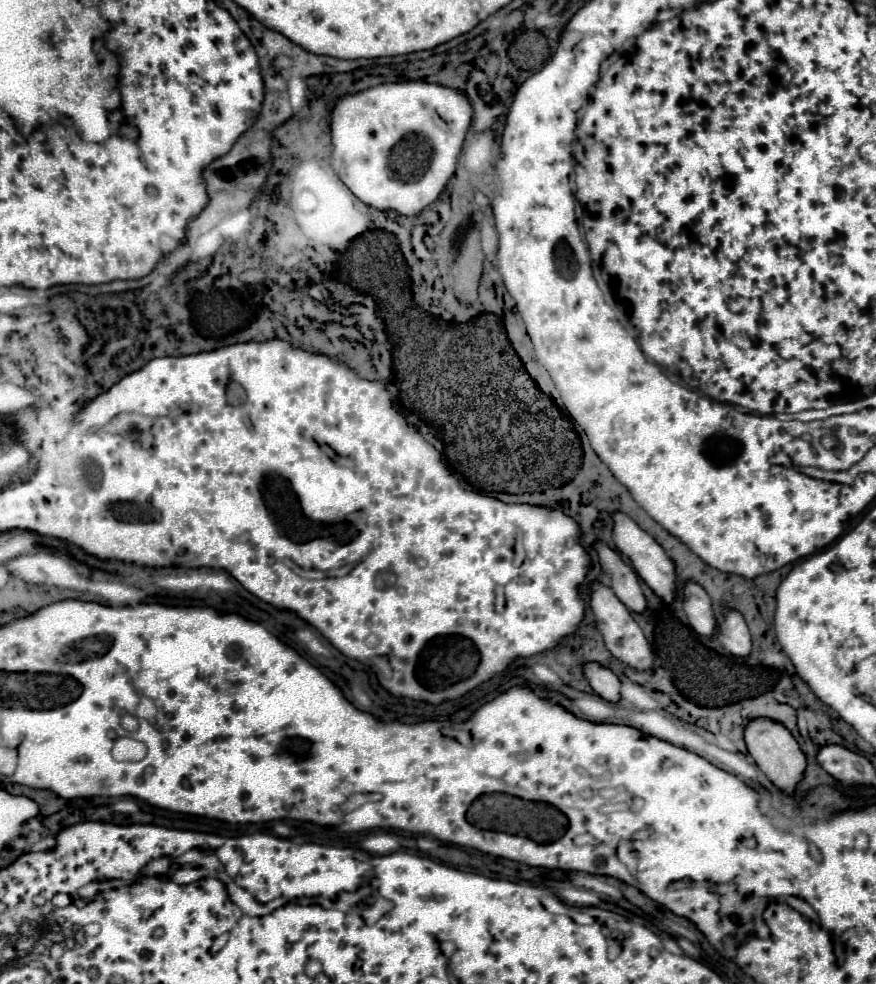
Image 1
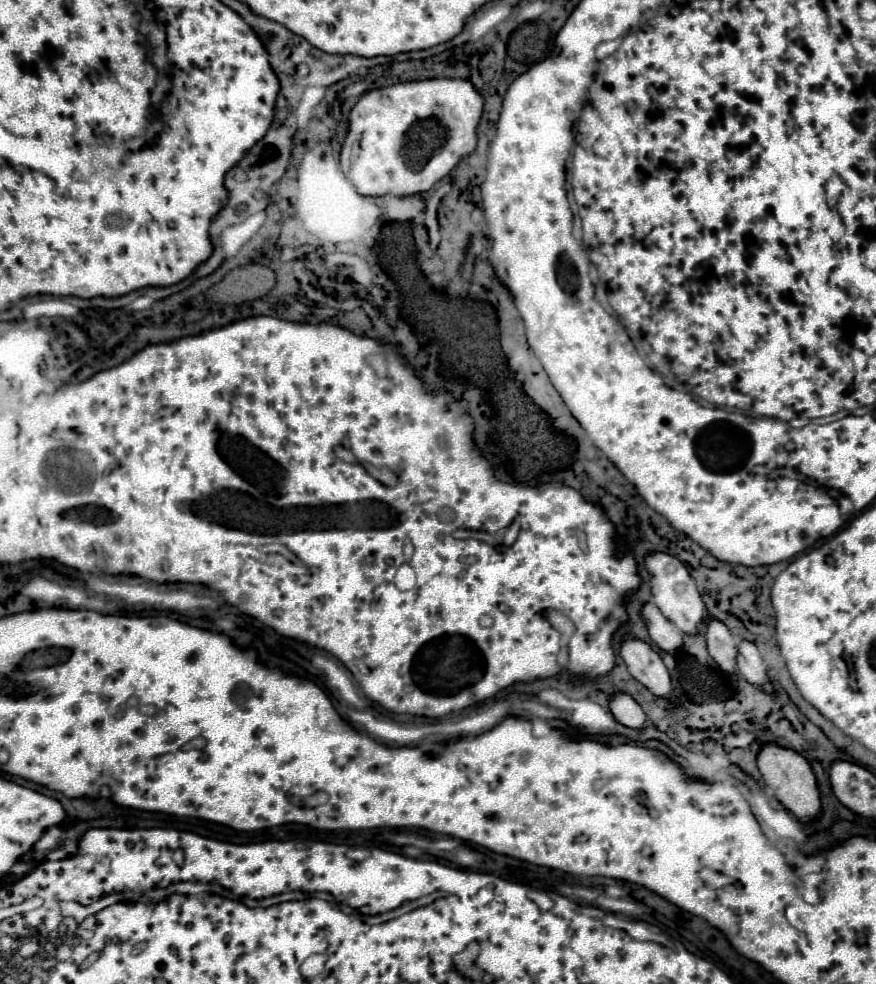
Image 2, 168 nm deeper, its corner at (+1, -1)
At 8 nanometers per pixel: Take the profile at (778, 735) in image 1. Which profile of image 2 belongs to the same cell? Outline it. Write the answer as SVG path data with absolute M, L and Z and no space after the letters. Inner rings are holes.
M767 743L759 751L757 765L765 779L765 785L775 793L775 797L781 801L781 805L787 807L803 825L811 825L811 821L821 815L821 793L817 787L817 779L811 771L811 765L807 763L807 759L803 755L799 755L793 749L783 749L779 745Z

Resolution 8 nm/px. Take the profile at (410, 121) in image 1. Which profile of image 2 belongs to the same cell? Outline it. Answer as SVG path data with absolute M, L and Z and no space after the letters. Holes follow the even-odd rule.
M425 79L397 83L365 93L349 115L349 133L341 149L341 171L361 195L395 193L399 197L429 191L461 157L475 151L477 125L483 113L483 95L467 79Z

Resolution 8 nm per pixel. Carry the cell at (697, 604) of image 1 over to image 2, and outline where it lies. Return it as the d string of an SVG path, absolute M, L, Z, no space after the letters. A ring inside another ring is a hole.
M707 619L707 649L723 673L733 675L737 671L737 639L717 619Z

